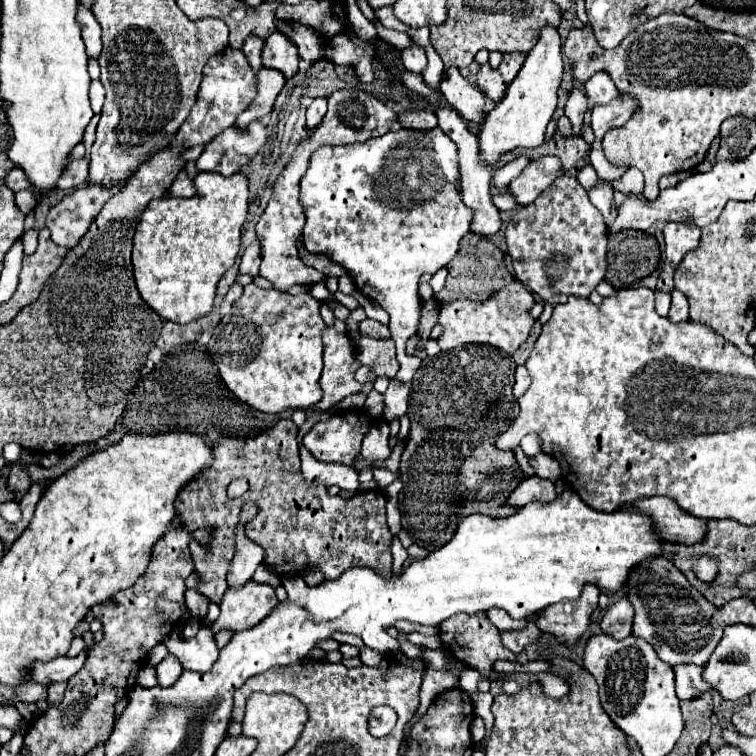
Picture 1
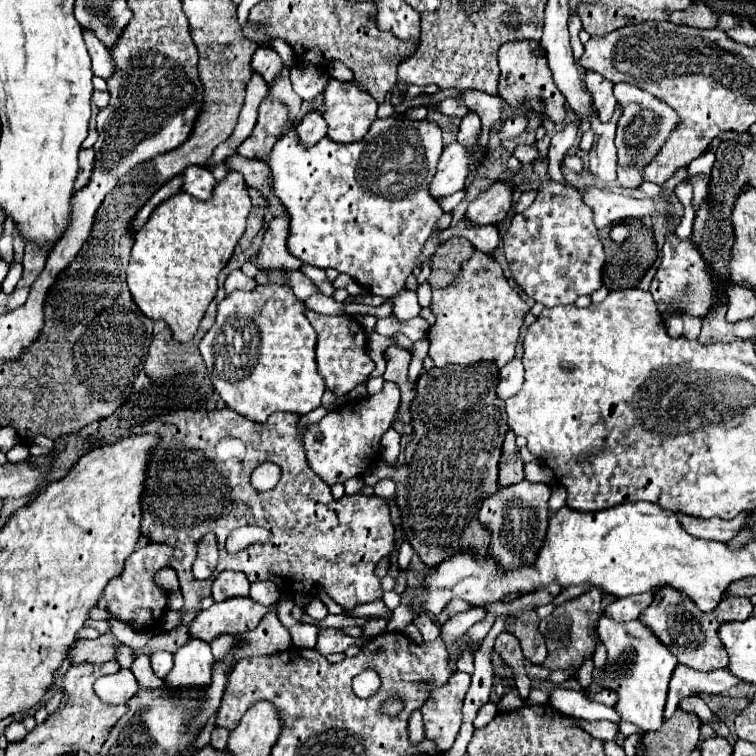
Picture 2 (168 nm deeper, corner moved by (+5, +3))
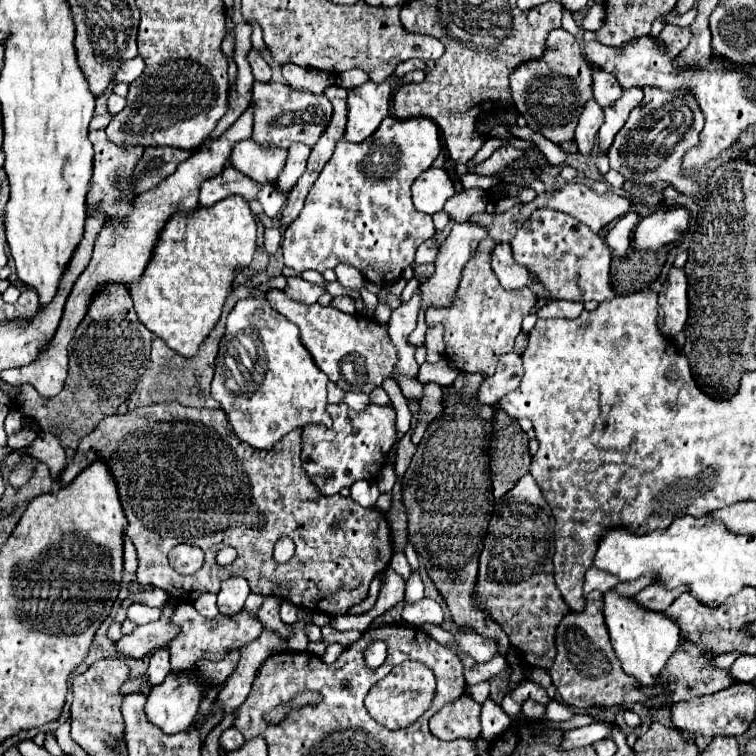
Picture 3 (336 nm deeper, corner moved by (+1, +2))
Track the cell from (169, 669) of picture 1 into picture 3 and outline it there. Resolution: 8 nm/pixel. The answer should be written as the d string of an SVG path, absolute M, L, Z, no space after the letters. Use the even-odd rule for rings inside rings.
M161 648L161 650L155 650L151 660L149 660L149 668L147 668L147 676L149 676L149 682L153 686L161 684L165 680L165 676L171 672L171 664L169 664L169 650L167 648Z

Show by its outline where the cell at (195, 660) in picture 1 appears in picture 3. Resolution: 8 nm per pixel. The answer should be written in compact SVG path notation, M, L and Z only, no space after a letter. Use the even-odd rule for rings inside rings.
M229 654L219 662L201 660L199 668L195 668L195 672L171 672L171 674L167 674L163 684L155 686L147 698L147 704L145 704L147 718L167 734L187 730L195 722L195 716L199 712L199 704L203 700L201 698L203 692L207 692L207 688L217 688L221 682L225 682L225 678L235 670L237 660L239 660L239 654L237 656Z

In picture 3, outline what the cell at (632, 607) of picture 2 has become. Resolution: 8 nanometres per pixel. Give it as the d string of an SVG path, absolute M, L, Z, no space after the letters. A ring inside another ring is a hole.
M651 584L651 586L643 588L635 596L635 604L639 604L641 608L647 608L647 610L663 612L681 592L683 592L683 588L679 588L679 590L665 590L661 586L657 586L657 584Z

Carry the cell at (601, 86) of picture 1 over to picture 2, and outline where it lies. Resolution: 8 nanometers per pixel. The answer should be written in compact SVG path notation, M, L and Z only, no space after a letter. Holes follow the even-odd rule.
M587 71L585 75L585 87L591 93L595 107L599 113L599 119L607 122L613 116L615 110L615 97L613 97L613 83L607 81L603 75L595 71Z

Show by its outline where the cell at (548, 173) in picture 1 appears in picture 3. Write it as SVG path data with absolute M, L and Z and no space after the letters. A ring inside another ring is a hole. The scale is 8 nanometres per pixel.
M471 220L455 222L451 234L447 236L447 240L439 248L439 256L435 260L435 274L421 284L421 290L423 290L423 304L421 306L423 308L429 308L429 306L449 306L451 304L451 298L453 298L455 288L459 284L459 278L461 278L461 270L473 258L479 242L483 238L487 238L487 228L485 226L475 224Z

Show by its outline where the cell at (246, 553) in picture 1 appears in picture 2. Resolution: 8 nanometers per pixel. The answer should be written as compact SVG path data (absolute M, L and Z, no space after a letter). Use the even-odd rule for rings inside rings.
M221 571L219 579L213 581L213 599L217 603L247 595L249 595L249 581L241 571Z

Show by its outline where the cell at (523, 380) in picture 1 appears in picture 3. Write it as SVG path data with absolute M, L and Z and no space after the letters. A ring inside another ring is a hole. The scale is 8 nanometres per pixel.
M515 352L505 354L497 366L497 372L483 380L479 388L479 402L483 404L497 404L503 396L519 388L523 378L523 358Z

